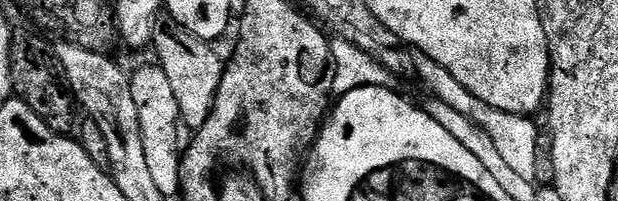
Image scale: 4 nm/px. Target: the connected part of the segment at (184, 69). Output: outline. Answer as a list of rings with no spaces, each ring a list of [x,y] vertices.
[[[173,21],[159,22],[154,28],[152,40],[152,51],[158,54],[157,62],[160,64],[164,77],[168,77],[168,85],[172,85],[172,94],[176,96],[178,113],[183,124],[186,123],[190,129],[197,129],[204,125],[208,119],[210,107],[214,104],[214,94],[222,80],[224,70],[223,60],[218,60],[218,55],[213,51],[211,44],[204,39],[197,39],[192,33],[185,31],[178,23]]]

